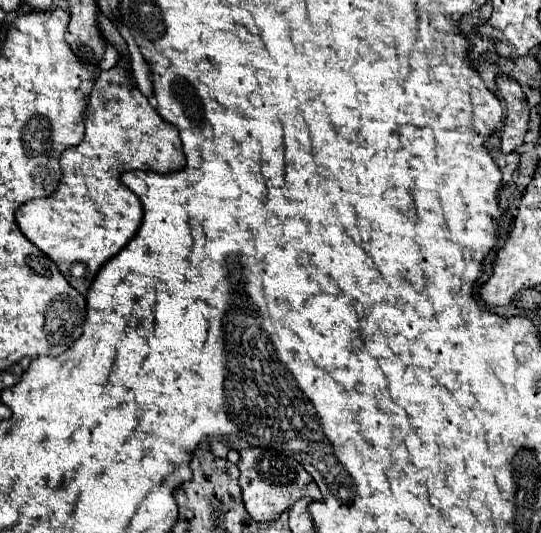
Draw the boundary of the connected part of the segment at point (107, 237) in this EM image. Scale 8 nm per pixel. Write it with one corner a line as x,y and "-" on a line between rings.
122,58
116,68
108,72
100,72
96,76
92,94
90,94
90,106
84,116
86,134
84,140
76,148
68,148
62,158
62,180
58,190
42,200
30,200
22,204
16,210
16,222
22,230
22,234
40,248
50,260
56,262
62,276
78,290
88,292
92,286
98,270
114,258
138,232
142,222
142,204
138,202
136,194
130,194
130,190
122,184
120,176
128,170
150,170
158,174
170,174
184,168
186,158
182,152
182,142
178,128
170,122
166,122
154,106
140,94
138,88
134,88
128,82
128,70
126,70
126,58

